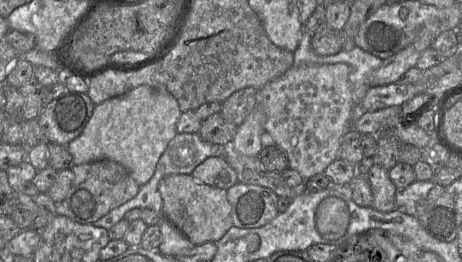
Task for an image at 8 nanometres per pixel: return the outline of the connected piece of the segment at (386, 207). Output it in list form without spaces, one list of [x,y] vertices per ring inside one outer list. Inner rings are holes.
[[[374,164],[366,176],[373,196],[372,207],[380,212],[395,210],[397,188],[389,178],[388,171],[379,164]]]

